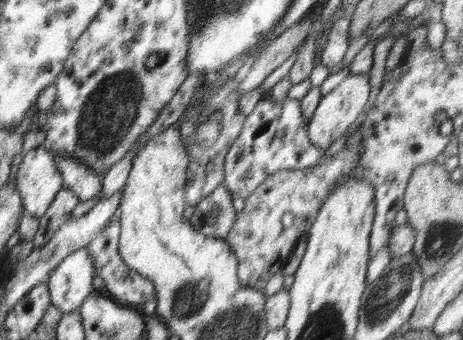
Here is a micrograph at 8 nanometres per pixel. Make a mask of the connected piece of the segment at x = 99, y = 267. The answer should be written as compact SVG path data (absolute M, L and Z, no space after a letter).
M117 210L105 229L98 234L92 242L89 242L86 248L90 252L90 257L95 264L95 276L101 276L104 280L106 290L112 294L112 298L120 304L140 304L144 305L148 300L155 298L155 286L151 280L144 278L139 272L128 268L120 257L119 234L121 231L121 216Z

